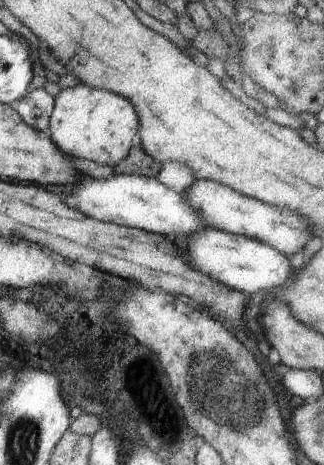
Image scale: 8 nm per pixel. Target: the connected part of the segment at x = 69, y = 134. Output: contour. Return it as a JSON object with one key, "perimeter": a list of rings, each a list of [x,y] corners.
{"perimeter":[[[78,84],[62,88],[56,94],[54,110],[45,133],[70,157],[115,167],[128,156],[132,145],[137,142],[138,127],[135,106],[127,98],[87,84]]]}

